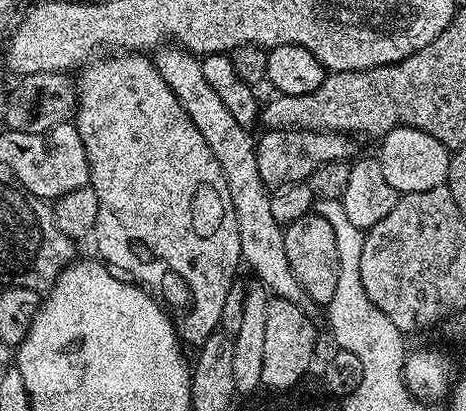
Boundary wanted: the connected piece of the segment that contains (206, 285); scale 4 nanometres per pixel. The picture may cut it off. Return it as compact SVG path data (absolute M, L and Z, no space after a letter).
M119 52L114 56L103 56L86 63L78 74L77 105L73 115L73 125L79 129L81 144L85 144L85 156L91 173L89 184L93 192L97 192L97 224L93 231L93 243L95 242L95 250L100 255L96 255L126 281L154 294L174 315L175 332L179 336L180 343L197 348L209 335L220 329L221 308L225 308L225 296L229 296L229 288L236 285L235 273L238 272L239 266L241 267L243 257L241 240L237 232L237 216L233 212L233 200L229 196L229 184L225 184L221 164L217 164L217 156L213 156L213 148L205 144L205 136L197 132L197 124L189 120L189 112L181 108L181 100L173 96L173 88L169 88L169 84L161 80L161 72L156 68L154 61L144 53Z

